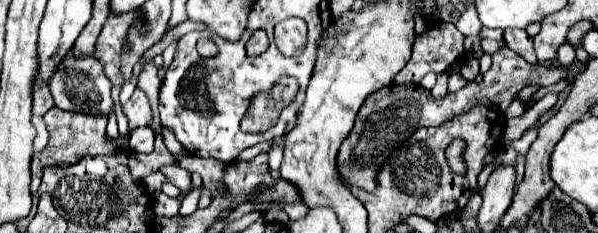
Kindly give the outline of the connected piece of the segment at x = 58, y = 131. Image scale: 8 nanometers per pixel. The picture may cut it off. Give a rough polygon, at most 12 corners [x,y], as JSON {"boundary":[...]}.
{"boundary":[[51,108],[49,144],[31,160],[31,192],[43,166],[113,154],[125,138],[105,142],[105,116]]}

